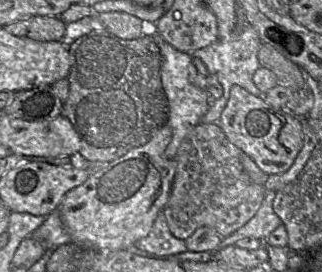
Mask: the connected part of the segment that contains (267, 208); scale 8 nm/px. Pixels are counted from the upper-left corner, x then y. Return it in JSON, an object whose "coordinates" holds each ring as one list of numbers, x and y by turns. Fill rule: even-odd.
{"coordinates":[[267,192,255,216,235,233,223,238,220,248,235,246,237,241,245,238,265,239,275,229,280,227,282,221,273,210,275,196,276,192]]}

